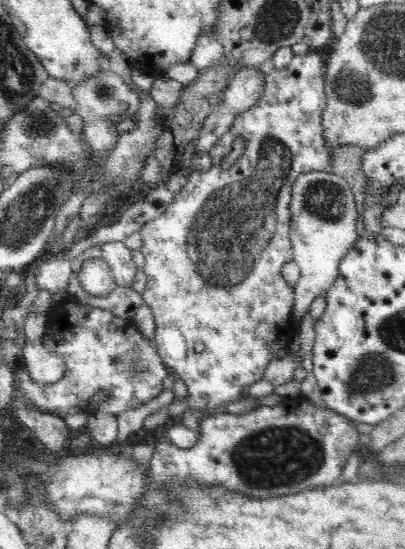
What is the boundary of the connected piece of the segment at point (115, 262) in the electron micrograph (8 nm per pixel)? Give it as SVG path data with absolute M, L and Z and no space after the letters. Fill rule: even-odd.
M123 241L108 242L93 248L88 248L83 255L73 258L71 266L75 276L81 272L81 264L89 258L102 258L112 272L114 283L117 286L132 287L138 269L130 250Z

